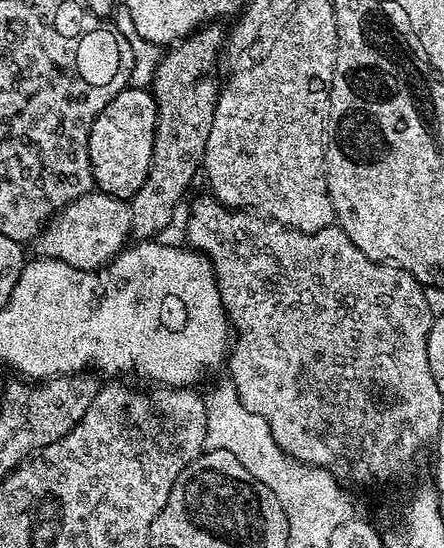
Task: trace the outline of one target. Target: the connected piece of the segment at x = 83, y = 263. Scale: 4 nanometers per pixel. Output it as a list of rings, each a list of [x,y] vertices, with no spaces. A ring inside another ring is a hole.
[[[92,190],[60,208],[43,225],[39,235],[33,240],[34,255],[45,260],[60,260],[83,272],[94,272],[110,265],[124,251],[130,236],[130,203],[118,200],[107,192]]]

